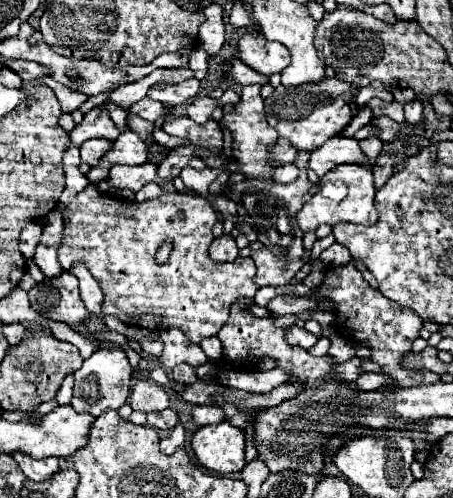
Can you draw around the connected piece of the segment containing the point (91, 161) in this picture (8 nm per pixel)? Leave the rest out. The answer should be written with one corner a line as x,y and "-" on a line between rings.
89,139
81,147
81,161
85,161
87,165
93,167
109,147
111,147
111,143
107,143
105,139

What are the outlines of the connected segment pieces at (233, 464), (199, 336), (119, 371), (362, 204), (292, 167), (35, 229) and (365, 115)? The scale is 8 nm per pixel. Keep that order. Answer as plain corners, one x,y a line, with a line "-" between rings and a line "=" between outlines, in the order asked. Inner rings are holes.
227,421
199,427
193,433
191,447
197,463
211,471
237,473
245,467
243,431
=
87,185
65,211
63,243
59,247
59,261
67,271
75,261
83,261
91,275
97,279
105,295
105,315
121,319
125,325
143,327
149,331
165,331
171,327
181,329
191,343
201,343
205,337
213,337
227,323
231,305
241,299
253,299
257,285
253,283
255,263
251,257
237,257
235,261
219,263
209,257
209,245
213,241
211,229
217,221
217,211
205,197
191,197
181,193
163,193
159,199
143,203
125,201
99,193
97,185
-
165,241
173,243
169,259
159,265
155,255
=
99,349
89,359
83,361
83,367
75,371
75,385
73,385
73,399
71,405
75,411
85,411
93,417
99,417
105,409
119,409
125,405
129,389
131,389
131,375
133,367
127,361
123,349
=
339,165
321,177
320,189
303,205
297,213
297,223
305,233
315,231
319,225
335,227
341,221
359,223
359,225
373,225
377,221
377,211
373,207
375,187
371,169
363,165
=
287,163
274,168
272,175
275,181
280,183
291,183
297,179
299,169
294,163
=
29,223
25,227
25,231
21,233
21,239
19,239
19,249
23,251
25,259
29,261
39,245
39,239
41,239
41,233
43,233
43,225
41,223
=
365,105
365,107
361,108
360,113
357,116
353,117
349,125
340,135
343,137
353,137
353,135
359,129
361,129
361,127
363,127
363,125
366,125
370,122
371,117
373,118
371,109
368,105

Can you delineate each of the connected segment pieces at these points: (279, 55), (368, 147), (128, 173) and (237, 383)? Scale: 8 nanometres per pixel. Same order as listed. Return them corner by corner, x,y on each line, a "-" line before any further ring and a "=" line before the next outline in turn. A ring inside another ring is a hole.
253,27
239,37
235,47
239,59
245,65
267,77
283,71
289,63
289,51
283,47
283,43
265,39
265,35
261,35
261,31
=
367,137
367,139
361,139
359,145
361,145
363,153
365,153
371,161
375,161
375,159
379,157
381,149
383,149
383,141
381,141
379,137
=
143,163
137,167
127,167
127,165
115,165
109,171
109,179
117,189
133,189
139,191
145,183
155,181
155,163
=
279,369
271,371
255,371
255,373
227,373
227,385
249,391
249,393
267,393
277,385
287,381
287,373

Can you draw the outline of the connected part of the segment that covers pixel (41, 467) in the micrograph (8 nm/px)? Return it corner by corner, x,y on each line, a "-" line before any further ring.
13,455
13,459
19,463
21,471
33,481
47,481
59,471
57,457
47,457
43,461
35,461
35,459
27,459
27,455

